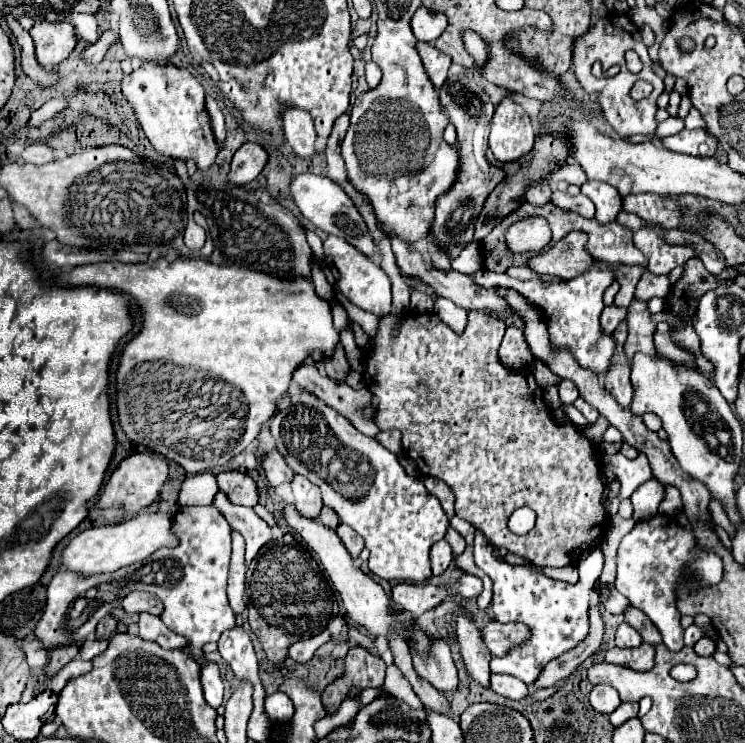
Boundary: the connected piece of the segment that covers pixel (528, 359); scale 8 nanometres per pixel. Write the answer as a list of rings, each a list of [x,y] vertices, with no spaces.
[[[510,326],[504,334],[504,340],[498,350],[498,358],[506,368],[530,368],[532,366],[532,356],[524,338],[524,332]]]

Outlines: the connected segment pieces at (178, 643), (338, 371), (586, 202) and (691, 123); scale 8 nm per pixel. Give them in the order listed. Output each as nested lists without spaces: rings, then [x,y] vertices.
[[[146,612],[138,614],[138,628],[140,628],[138,636],[142,640],[158,642],[162,648],[184,648],[186,646],[184,636],[170,632],[158,616],[152,616],[152,614],[146,614]]]
[[[338,344],[338,348],[334,348],[334,356],[324,362],[324,370],[326,370],[326,374],[328,374],[330,378],[342,382],[342,380],[344,380],[344,374],[348,372],[348,368],[350,368],[350,364],[348,364],[348,360],[346,360],[344,348],[342,348],[342,344]]]
[[[554,190],[552,200],[554,200],[556,206],[560,206],[560,208],[564,208],[564,210],[574,210],[574,212],[578,212],[578,214],[584,216],[584,218],[594,218],[594,214],[596,214],[594,202],[592,202],[588,196],[584,196],[584,194],[568,196],[568,194],[562,194],[562,192]]]
[[[690,106],[690,112],[688,112],[684,124],[686,124],[686,128],[690,128],[690,130],[692,130],[692,128],[706,128],[700,112],[698,112],[694,106]]]

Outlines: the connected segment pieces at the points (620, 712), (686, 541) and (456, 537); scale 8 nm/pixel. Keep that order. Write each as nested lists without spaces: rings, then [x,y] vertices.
[[[622,702],[612,714],[610,714],[610,724],[612,726],[622,726],[626,720],[638,716],[638,704],[636,702]]]
[[[654,516],[650,520],[634,524],[634,528],[622,538],[616,554],[616,590],[630,600],[630,604],[642,610],[664,638],[664,646],[670,652],[684,648],[684,628],[680,626],[680,612],[676,610],[676,584],[684,568],[694,572],[702,582],[716,584],[722,578],[722,560],[712,552],[700,552],[694,546],[694,534],[684,530],[674,518]]]
[[[450,526],[448,530],[446,530],[446,536],[444,536],[444,540],[452,546],[452,550],[454,550],[454,554],[462,554],[464,552],[464,548],[466,548],[466,542],[464,542],[464,538]]]

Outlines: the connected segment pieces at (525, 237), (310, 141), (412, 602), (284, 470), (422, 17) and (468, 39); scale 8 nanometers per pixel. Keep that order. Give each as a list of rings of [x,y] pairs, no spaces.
[[[528,216],[510,226],[504,236],[510,252],[542,252],[552,240],[552,230],[540,216]]]
[[[288,108],[282,120],[284,120],[286,140],[292,146],[294,154],[304,160],[310,160],[316,154],[314,150],[316,132],[314,132],[314,120],[310,120],[310,114],[306,110]]]
[[[396,584],[392,588],[392,600],[414,618],[420,618],[426,610],[438,606],[446,596],[446,588],[438,588],[432,584]]]
[[[270,450],[270,452],[262,454],[260,462],[262,462],[264,474],[272,486],[278,486],[282,482],[290,482],[290,478],[294,476],[294,472],[284,462],[284,458],[278,454],[278,450]]]
[[[420,6],[412,16],[412,32],[420,42],[434,42],[444,30],[446,30],[446,16],[442,16],[440,12],[432,12]]]
[[[464,32],[462,42],[466,44],[466,52],[470,52],[476,64],[486,64],[486,42],[476,36],[476,32]]]

